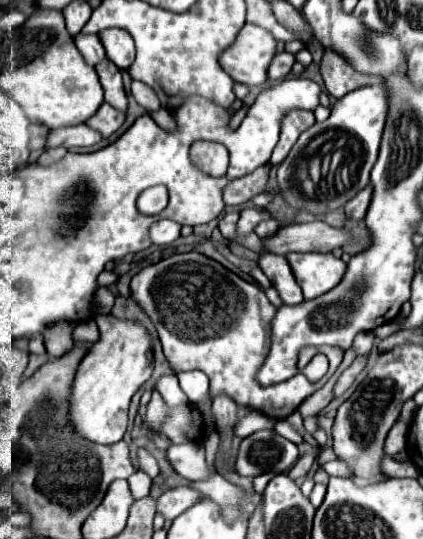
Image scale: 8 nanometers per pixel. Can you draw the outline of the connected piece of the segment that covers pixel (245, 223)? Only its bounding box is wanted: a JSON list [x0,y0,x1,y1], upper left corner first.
[238,207,272,235]

